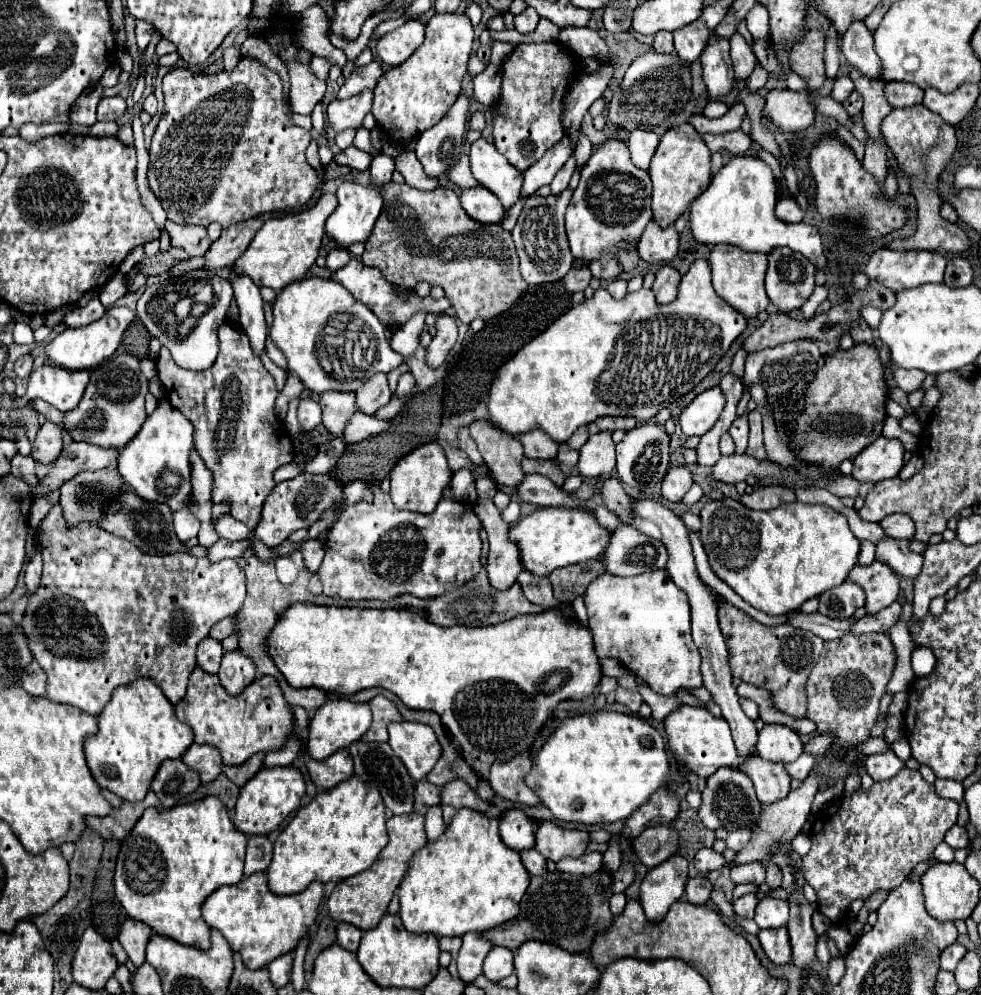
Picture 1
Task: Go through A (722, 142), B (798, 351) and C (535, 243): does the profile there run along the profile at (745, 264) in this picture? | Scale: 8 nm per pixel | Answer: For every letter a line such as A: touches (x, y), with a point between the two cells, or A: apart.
A: apart
B: apart
C: apart

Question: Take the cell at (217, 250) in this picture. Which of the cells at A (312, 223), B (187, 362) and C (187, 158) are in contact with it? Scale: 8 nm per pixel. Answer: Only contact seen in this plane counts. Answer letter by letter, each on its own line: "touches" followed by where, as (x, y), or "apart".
A: touches (247, 246)
B: touches (209, 270)
C: touches (239, 222)

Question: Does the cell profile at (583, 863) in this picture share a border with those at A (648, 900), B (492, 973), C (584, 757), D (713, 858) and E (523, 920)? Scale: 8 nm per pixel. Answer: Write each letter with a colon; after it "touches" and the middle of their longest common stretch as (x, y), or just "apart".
A: apart
B: apart
C: apart
D: apart
E: touches (580, 874)

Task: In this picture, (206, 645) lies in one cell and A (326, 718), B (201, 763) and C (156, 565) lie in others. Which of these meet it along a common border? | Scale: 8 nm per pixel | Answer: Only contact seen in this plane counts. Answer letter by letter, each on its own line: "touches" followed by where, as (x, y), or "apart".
A: apart
B: apart
C: touches (196, 648)

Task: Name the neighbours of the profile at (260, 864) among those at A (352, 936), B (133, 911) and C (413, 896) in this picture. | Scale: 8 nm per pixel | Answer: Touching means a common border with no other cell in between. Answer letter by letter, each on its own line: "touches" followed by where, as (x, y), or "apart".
A: apart
B: touches (244, 855)
C: apart

